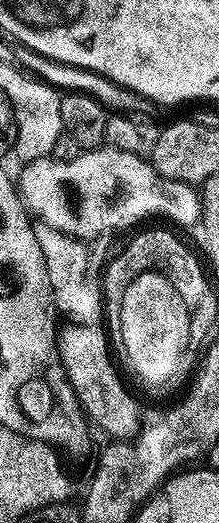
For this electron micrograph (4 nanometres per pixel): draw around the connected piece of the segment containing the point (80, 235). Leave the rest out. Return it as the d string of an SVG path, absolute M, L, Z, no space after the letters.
M112 147L85 150L76 159L56 161L42 158L27 162L17 178L16 187L23 206L43 224L81 241L95 238L101 231L118 231L142 219L160 215L182 227L194 226L201 220L202 202L197 188L183 181L164 179L145 158Z

